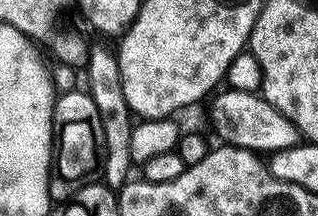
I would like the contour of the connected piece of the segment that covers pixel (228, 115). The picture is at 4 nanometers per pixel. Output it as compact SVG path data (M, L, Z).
M223 88L210 99L210 102L211 126L215 129L219 140L228 146L240 146L256 152L264 152L263 150L274 152L294 146L300 141L301 135L298 128L285 115L277 112L275 106L270 106L259 94Z

